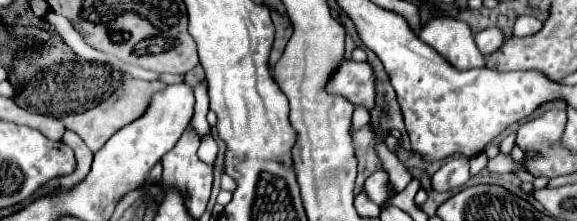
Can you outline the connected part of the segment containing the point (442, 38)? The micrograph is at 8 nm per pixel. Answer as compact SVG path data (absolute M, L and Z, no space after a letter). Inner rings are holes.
M451 17L431 19L419 33L419 39L433 47L441 57L451 61L455 69L485 67L485 57L479 53L473 33L465 21Z

